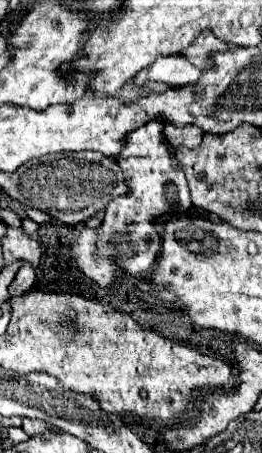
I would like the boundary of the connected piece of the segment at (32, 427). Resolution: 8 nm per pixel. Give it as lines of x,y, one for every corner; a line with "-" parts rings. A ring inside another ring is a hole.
23,419
23,431
29,433
31,437
37,435
37,433
43,433
43,431
49,431
51,427
45,425
43,421
33,421
33,419

